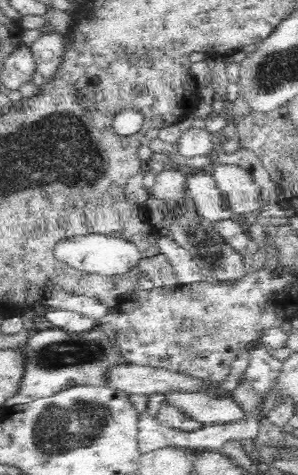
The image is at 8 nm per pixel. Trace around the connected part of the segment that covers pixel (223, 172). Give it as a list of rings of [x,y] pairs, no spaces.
[[[215,163],[211,173],[228,197],[233,213],[267,216],[264,215],[262,188],[249,171],[239,165]]]

